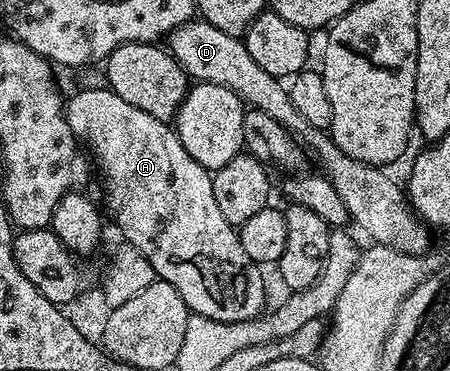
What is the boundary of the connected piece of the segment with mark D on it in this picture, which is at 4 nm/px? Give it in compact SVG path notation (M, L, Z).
M192 21L171 32L169 50L171 56L187 70L192 80L225 85L233 89L233 93L237 93L244 104L250 105L254 110L269 113L273 121L285 125L285 129L291 132L310 154L312 151L319 158L319 163L323 166L322 174L332 183L345 203L350 222L354 225L356 223L368 235L372 244L389 246L411 255L422 255L432 246L432 232L428 224L411 208L404 188L400 184L398 187L394 183L396 180L382 166L357 161L341 153L341 149L337 149L337 145L324 128L309 125L309 121L305 121L305 117L301 117L301 113L293 109L288 88L280 80L265 73L265 69L261 69L261 65L257 65L257 61L249 57L249 49L242 38L221 33L221 29L205 21Z

